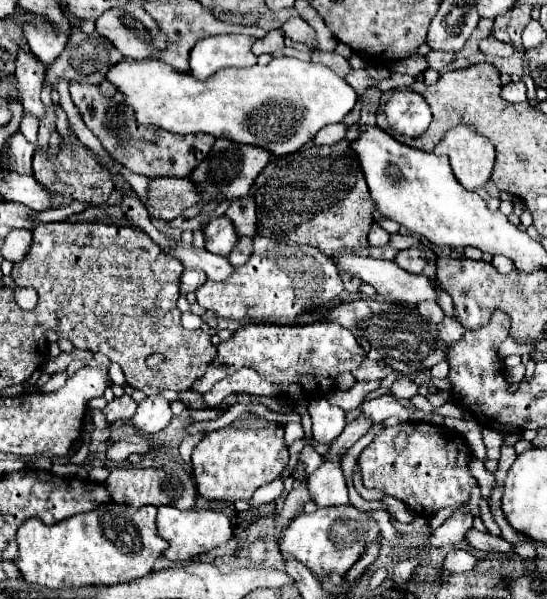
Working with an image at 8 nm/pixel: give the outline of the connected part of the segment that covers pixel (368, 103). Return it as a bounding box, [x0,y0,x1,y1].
[359,87,381,127]

